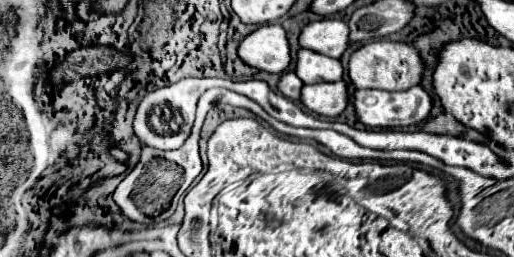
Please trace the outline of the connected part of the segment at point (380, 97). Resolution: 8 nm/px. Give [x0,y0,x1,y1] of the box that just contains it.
[353,85,433,127]

